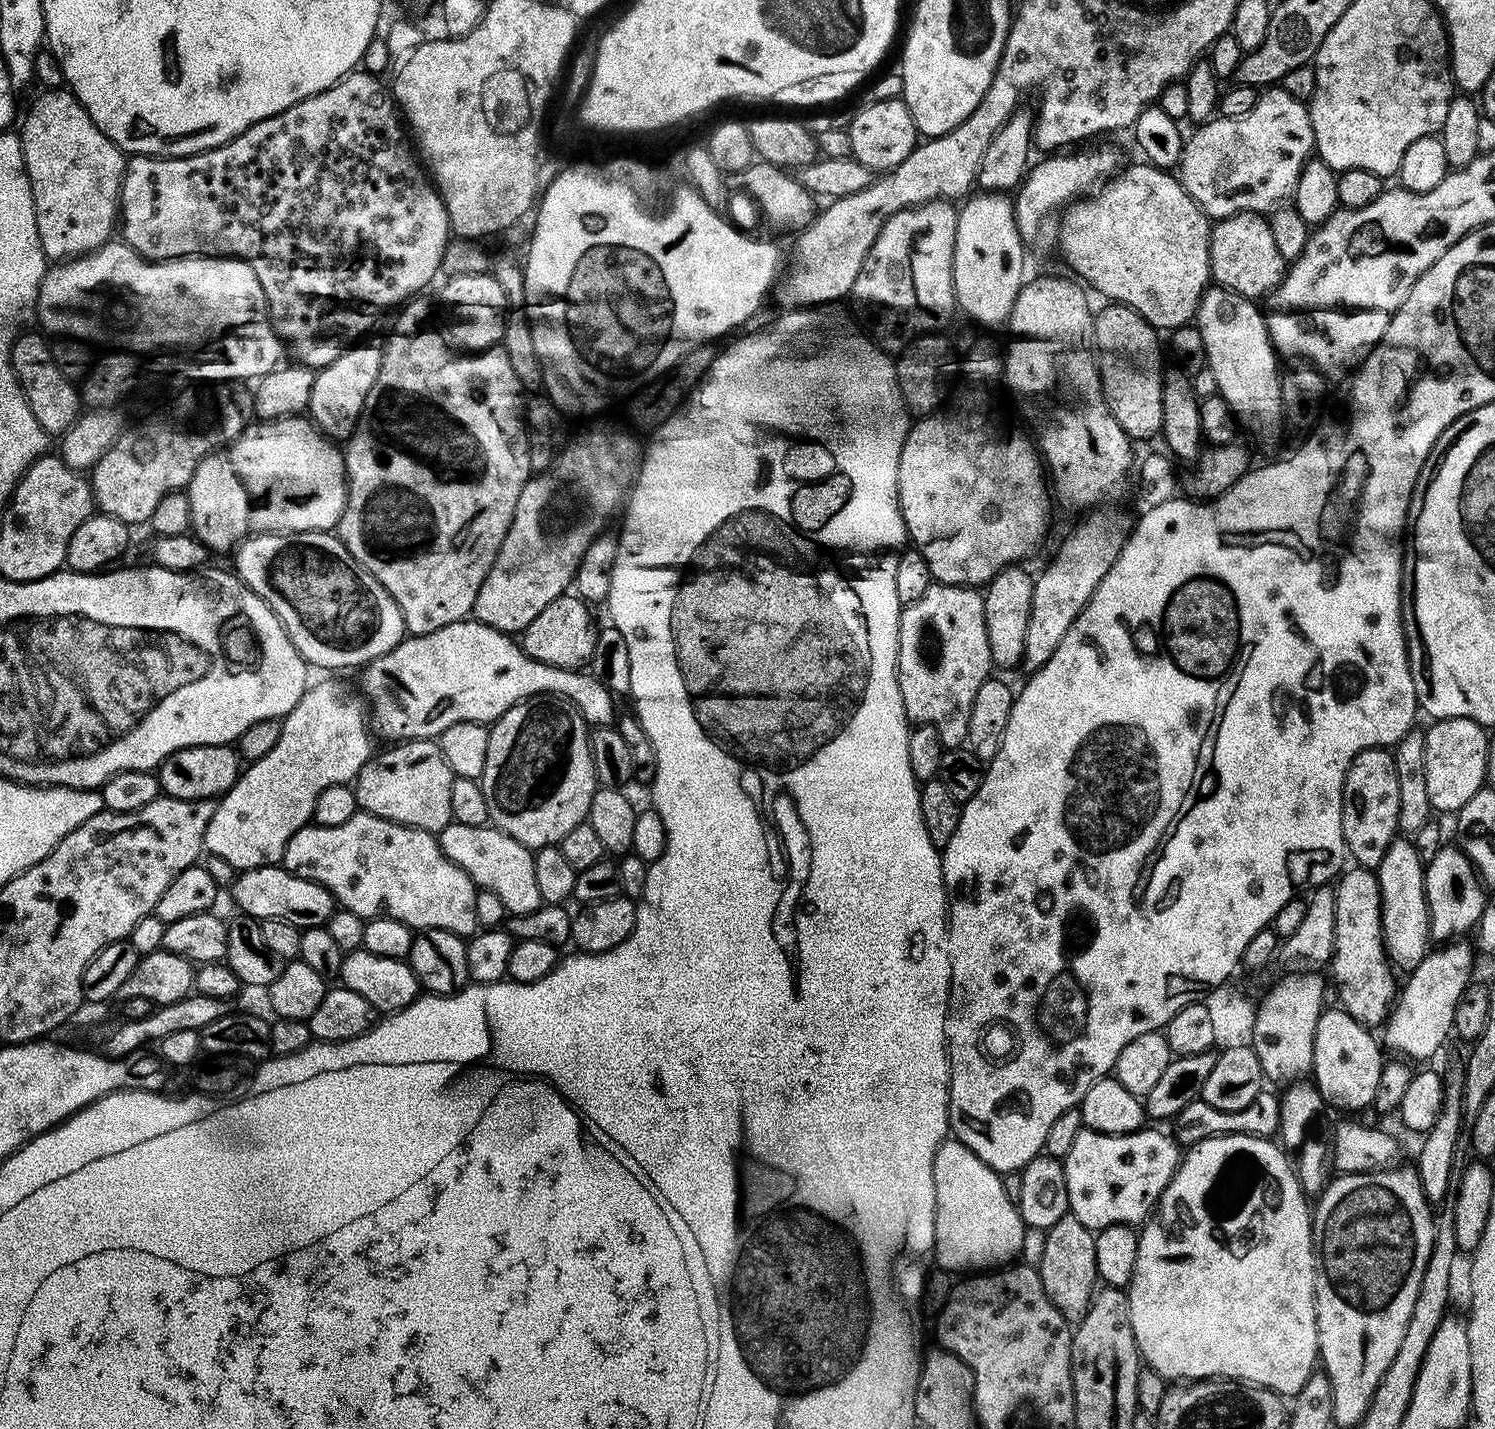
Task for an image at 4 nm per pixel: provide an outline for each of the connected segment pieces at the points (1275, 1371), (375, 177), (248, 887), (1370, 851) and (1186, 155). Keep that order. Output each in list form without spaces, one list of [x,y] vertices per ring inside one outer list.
[[[1233,1134],[1231,1136],[1211,1136],[1205,1140],[1199,1140],[1197,1144],[1191,1145],[1183,1153],[1179,1166],[1176,1168],[1176,1173],[1173,1174],[1171,1182],[1166,1186],[1166,1190],[1160,1195],[1160,1203],[1158,1205],[1158,1216],[1160,1212],[1160,1224],[1152,1224],[1148,1222],[1139,1229],[1138,1235],[1138,1258],[1134,1262],[1134,1274],[1132,1282],[1128,1285],[1126,1291],[1128,1301],[1130,1302],[1130,1326],[1134,1326],[1134,1338],[1136,1345],[1140,1351],[1141,1361],[1147,1367],[1163,1376],[1168,1382],[1195,1382],[1198,1380],[1214,1380],[1223,1378],[1226,1380],[1239,1380],[1250,1384],[1258,1384],[1261,1388],[1271,1388],[1272,1391],[1280,1393],[1281,1397],[1292,1398],[1296,1393],[1302,1390],[1302,1386],[1313,1374],[1314,1369],[1318,1364],[1318,1330],[1316,1329],[1316,1286],[1318,1283],[1318,1257],[1315,1247],[1312,1242],[1312,1212],[1310,1211],[1310,1202],[1308,1204],[1306,1193],[1300,1187],[1296,1170],[1293,1161],[1286,1155],[1285,1149],[1281,1147],[1275,1139],[1265,1138],[1262,1136],[1246,1136],[1243,1134]]]
[[[353,70],[333,88],[327,88],[317,96],[306,98],[302,103],[258,122],[242,135],[234,137],[229,144],[211,148],[209,152],[175,158],[133,155],[124,165],[124,182],[120,185],[118,212],[122,217],[122,228],[124,224],[123,243],[132,247],[138,255],[159,261],[177,260],[180,256],[231,256],[245,260],[254,274],[258,274],[258,282],[268,302],[268,315],[277,333],[285,341],[293,340],[300,347],[304,365],[319,370],[334,362],[345,347],[344,335],[347,332],[370,331],[387,308],[411,301],[415,292],[422,291],[435,278],[436,271],[441,271],[444,251],[450,243],[450,225],[444,199],[414,151],[413,141],[398,115],[398,105],[391,91],[386,84],[384,88],[380,80],[383,79],[371,72]]]
[[[283,866],[250,868],[239,873],[232,896],[239,911],[259,921],[282,918],[300,929],[318,928],[327,925],[332,913],[337,911],[336,899],[313,880],[295,876]]]
[[[1367,748],[1351,762],[1344,778],[1343,838],[1345,849],[1361,869],[1374,870],[1395,840],[1400,822],[1400,779],[1391,751]]]
[[[1277,90],[1277,92],[1268,92],[1257,99],[1256,104],[1244,116],[1220,116],[1215,118],[1209,124],[1204,124],[1188,141],[1183,141],[1182,149],[1184,153],[1180,156],[1180,172],[1178,171],[1178,179],[1184,185],[1184,189],[1190,194],[1190,198],[1194,198],[1194,202],[1200,205],[1204,215],[1213,221],[1224,220],[1228,216],[1233,216],[1239,212],[1259,212],[1261,214],[1271,213],[1272,209],[1283,205],[1287,198],[1295,197],[1298,180],[1304,169],[1304,165],[1308,163],[1313,155],[1316,139],[1314,138],[1314,130],[1312,129],[1312,119],[1308,113],[1308,104],[1302,100],[1295,100],[1290,93]]]

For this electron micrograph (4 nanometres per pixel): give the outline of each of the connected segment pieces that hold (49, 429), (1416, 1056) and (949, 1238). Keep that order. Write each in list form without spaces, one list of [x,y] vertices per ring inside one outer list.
[[[24,336],[11,345],[10,363],[12,371],[22,389],[22,395],[27,400],[34,418],[40,427],[49,434],[63,434],[76,423],[82,412],[82,396],[74,385],[68,381],[68,376],[60,364],[51,359],[43,360],[40,356],[48,356],[50,348],[44,345],[40,336]]]
[[[1448,942],[1437,947],[1440,948],[1437,952],[1436,949],[1429,951],[1424,960],[1418,962],[1410,972],[1407,977],[1409,980],[1405,984],[1403,981],[1394,1007],[1382,1028],[1382,1044],[1388,1052],[1390,1050],[1392,1054],[1399,1054],[1409,1061],[1428,1060],[1447,1042],[1452,1027],[1457,1023],[1454,1010],[1458,1006],[1458,998],[1462,998],[1462,990],[1466,990],[1474,980],[1474,948],[1471,943],[1464,943],[1468,942]]]
[[[955,1138],[945,1139],[934,1154],[934,1194],[936,1195],[936,1217],[934,1218],[934,1260],[949,1274],[983,1274],[989,1270],[1008,1266],[1023,1253],[1022,1238],[1025,1223],[1017,1205],[1006,1198],[1001,1173],[982,1162],[965,1144]]]

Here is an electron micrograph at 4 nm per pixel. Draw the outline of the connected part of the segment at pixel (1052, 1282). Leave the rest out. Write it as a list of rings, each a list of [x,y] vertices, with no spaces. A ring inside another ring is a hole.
[[[1070,1214],[1063,1216],[1054,1227],[1047,1229],[1042,1258],[1038,1262],[1038,1271],[1042,1278],[1042,1286],[1046,1286],[1046,1294],[1050,1302],[1058,1306],[1060,1313],[1069,1322],[1083,1320],[1088,1307],[1092,1304],[1092,1297],[1097,1291],[1095,1245],[1093,1229],[1082,1226],[1082,1222],[1078,1222],[1078,1218]]]

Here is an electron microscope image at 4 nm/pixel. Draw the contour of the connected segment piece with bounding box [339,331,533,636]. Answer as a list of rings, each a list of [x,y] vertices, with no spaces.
[[[439,331],[435,336],[396,336],[396,340],[387,340],[391,342],[392,348],[383,345],[382,352],[388,355],[388,360],[381,357],[380,367],[384,370],[384,380],[400,380],[404,388],[424,388],[424,396],[428,396],[428,400],[436,400],[436,408],[440,408],[436,416],[440,416],[440,420],[452,420],[452,424],[448,424],[448,432],[452,432],[452,428],[460,428],[460,436],[468,436],[468,440],[476,444],[476,452],[460,452],[460,448],[456,448],[456,452],[440,452],[440,456],[428,456],[428,460],[440,460],[436,468],[424,468],[424,464],[412,464],[412,460],[400,460],[400,456],[396,456],[396,460],[388,464],[388,484],[392,484],[392,492],[388,492],[388,496],[380,496],[380,500],[371,500],[367,497],[365,504],[360,507],[360,512],[348,512],[348,516],[343,513],[340,515],[340,519],[344,521],[344,535],[339,537],[340,541],[344,543],[348,540],[345,544],[346,550],[357,565],[367,570],[396,599],[396,605],[400,607],[400,612],[404,616],[405,629],[413,636],[425,636],[434,630],[442,630],[442,626],[450,626],[454,622],[465,619],[471,613],[476,592],[480,589],[480,584],[486,578],[497,554],[500,553],[520,491],[533,475],[532,456],[528,453],[530,432],[526,427],[526,403],[524,404],[526,388],[521,384],[518,374],[514,374],[514,366],[510,366],[508,351],[499,344],[467,353],[468,356],[453,356],[444,345],[444,340],[445,337]]]

